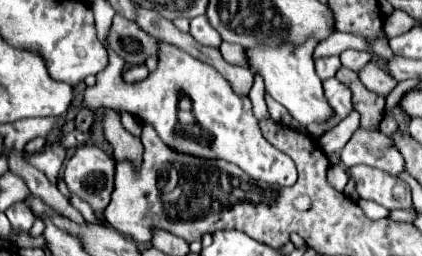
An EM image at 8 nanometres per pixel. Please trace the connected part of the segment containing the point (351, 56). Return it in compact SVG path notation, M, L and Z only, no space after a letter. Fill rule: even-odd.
M347 49L341 53L341 65L353 71L359 71L365 63L371 61L371 53L369 51L357 51L357 49Z

